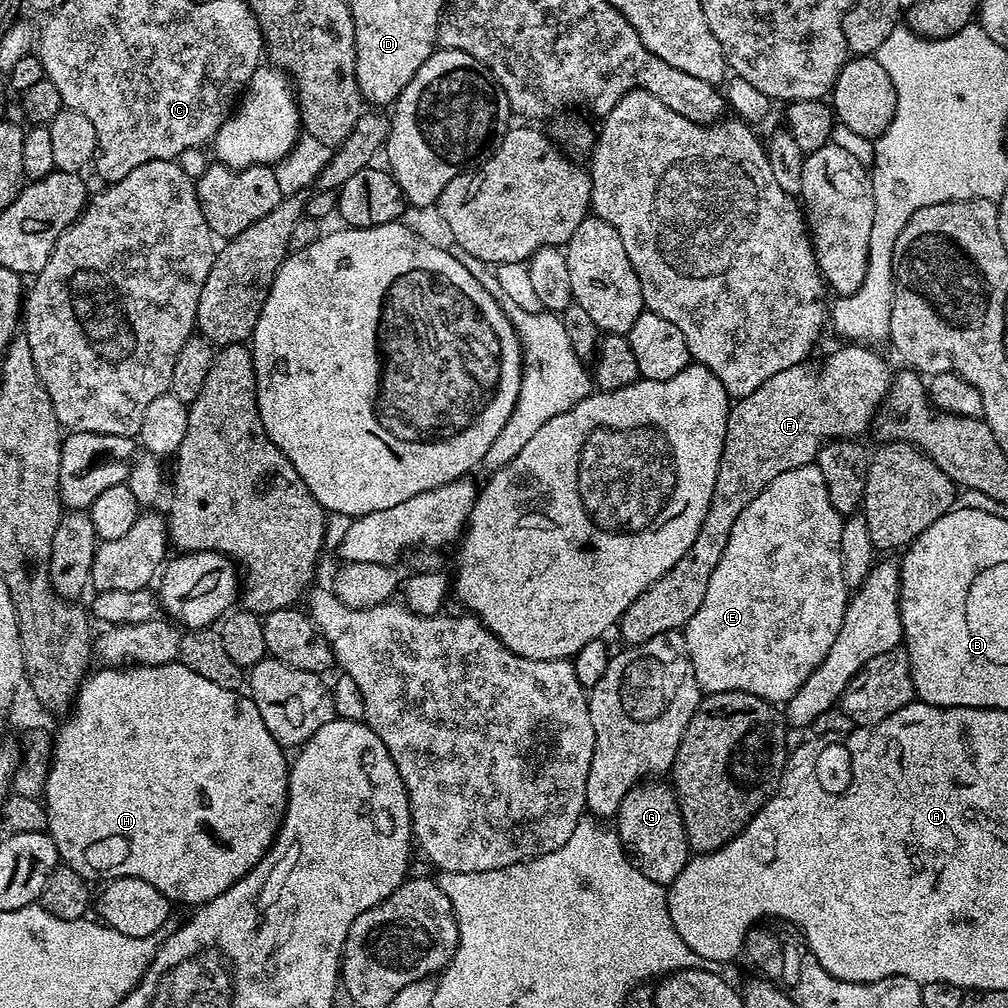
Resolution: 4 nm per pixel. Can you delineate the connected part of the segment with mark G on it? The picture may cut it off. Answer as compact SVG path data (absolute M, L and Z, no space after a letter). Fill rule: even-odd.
M649 778L635 784L626 794L626 798L622 798L622 806L614 817L614 827L620 835L620 841L624 843L625 852L634 861L636 868L642 870L646 878L650 878L650 882L670 886L688 865L688 839L671 783Z

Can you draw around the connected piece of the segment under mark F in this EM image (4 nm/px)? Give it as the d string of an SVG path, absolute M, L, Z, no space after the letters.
M848 342L843 345L837 352L832 352L828 356L828 360L824 360L820 364L820 368L815 368L812 362L803 364L795 364L790 366L790 370L778 370L778 374L774 374L774 378L766 378L766 382L762 382L762 386L758 386L758 390L754 390L754 394L739 397L728 409L728 421L726 422L726 438L722 446L722 458L718 466L718 478L714 482L714 494L710 498L710 510L706 510L706 518L702 518L702 530L698 530L698 538L694 538L694 542L690 546L690 550L686 550L686 554L682 554L682 558L678 558L678 562L669 572L662 574L662 578L658 578L658 582L654 582L640 595L634 598L634 602L630 602L630 606L620 616L618 625L618 633L625 641L625 645L641 644L655 636L661 636L667 632L674 632L683 629L688 620L694 614L694 610L698 610L698 606L702 606L702 598L706 598L706 586L710 586L710 574L714 574L714 566L718 566L718 558L722 558L722 550L726 550L726 542L730 530L734 526L734 522L738 522L738 514L742 514L742 510L746 510L746 506L750 506L750 502L754 502L754 498L758 498L758 494L762 494L762 490L766 490L766 486L770 486L770 482L774 482L774 478L778 478L778 474L786 474L786 470L794 470L798 466L806 466L813 463L819 450L828 441L834 441L841 438L860 438L864 431L873 427L876 414L880 410L880 405L884 403L884 395L888 392L888 388L892 385L893 373L888 372L888 364L876 352L871 352L871 347L865 346L860 342Z

